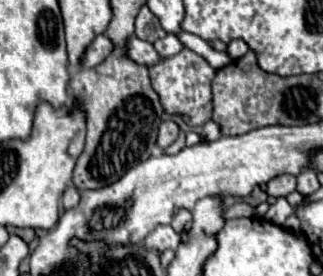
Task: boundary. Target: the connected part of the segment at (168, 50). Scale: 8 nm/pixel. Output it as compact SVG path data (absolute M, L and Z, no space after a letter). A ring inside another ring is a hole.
M166 35L166 37L158 39L158 41L154 43L154 47L156 47L156 51L158 51L162 57L172 57L172 55L176 55L178 51L184 49L184 45L180 43L180 39L178 39L176 35Z

